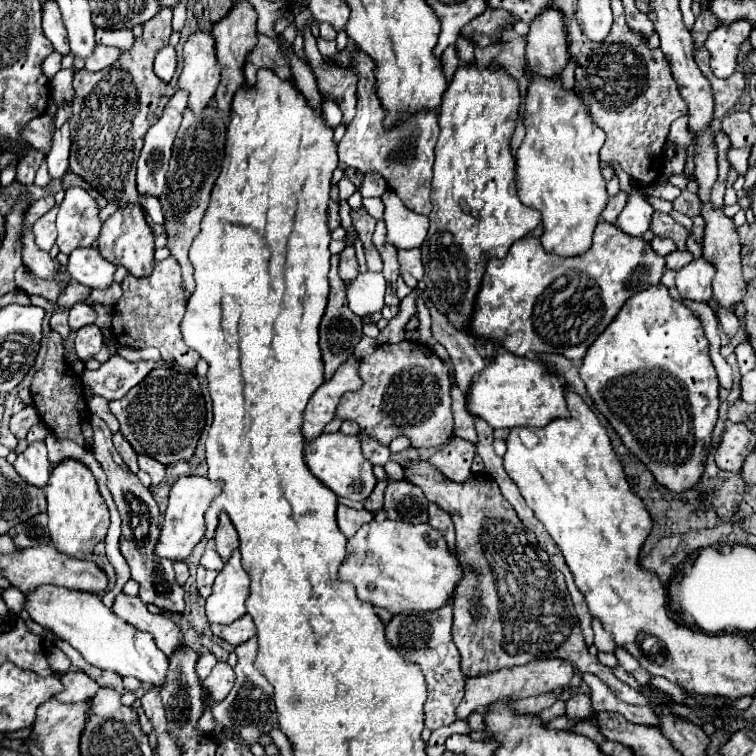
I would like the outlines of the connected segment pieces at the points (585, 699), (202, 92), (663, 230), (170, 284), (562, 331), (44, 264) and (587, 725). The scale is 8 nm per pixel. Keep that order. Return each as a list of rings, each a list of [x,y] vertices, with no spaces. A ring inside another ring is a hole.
[[[574,694],[568,702],[566,702],[566,714],[568,718],[588,718],[592,714],[592,702],[588,694]]]
[[[204,32],[190,34],[184,44],[184,64],[178,76],[178,90],[188,92],[188,108],[196,114],[210,106],[220,82],[220,64],[214,52],[214,38]]]
[[[654,212],[654,216],[652,216],[652,224],[650,224],[650,230],[652,230],[656,236],[662,236],[662,238],[670,238],[670,240],[674,240],[674,244],[676,244],[678,250],[686,250],[688,230],[686,230],[684,226],[676,224],[668,214]]]
[[[172,256],[156,262],[152,274],[144,276],[144,280],[136,280],[132,274],[126,274],[122,282],[122,298],[114,306],[112,334],[120,346],[136,350],[154,346],[160,350],[160,358],[168,362],[170,368],[184,374],[194,374],[200,354],[188,348],[180,334],[180,320],[186,312],[186,298],[180,290],[180,280],[180,266]]]
[[[604,220],[596,224],[592,246],[574,258],[548,254],[542,248],[540,238],[526,236],[512,244],[506,258],[488,260],[482,288],[476,298],[470,332],[474,332],[478,338],[496,340],[502,348],[514,352],[516,356],[526,356],[528,352],[558,352],[570,360],[580,360],[630,296],[646,290],[650,284],[660,284],[664,268],[664,256],[656,254],[644,238],[628,236],[618,226]]]
[[[26,228],[24,232],[24,264],[40,278],[44,280],[54,280],[56,272],[54,272],[54,260],[48,252],[38,250],[34,244],[34,234],[30,228]]]
[[[582,722],[582,724],[578,724],[578,726],[576,726],[572,732],[584,734],[584,736],[592,738],[592,740],[594,740],[594,742],[598,742],[598,744],[606,742],[606,740],[604,740],[604,736],[600,736],[600,730],[596,728],[596,724],[592,724],[592,722]]]

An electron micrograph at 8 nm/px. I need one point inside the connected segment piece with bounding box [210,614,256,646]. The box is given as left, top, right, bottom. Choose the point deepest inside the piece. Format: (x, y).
(238, 632)

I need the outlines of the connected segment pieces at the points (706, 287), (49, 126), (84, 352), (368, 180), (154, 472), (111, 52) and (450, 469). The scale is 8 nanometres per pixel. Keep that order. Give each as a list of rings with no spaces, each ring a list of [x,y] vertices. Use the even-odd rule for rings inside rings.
[[[704,258],[692,260],[676,276],[676,288],[680,296],[686,296],[694,302],[708,304],[712,298],[712,276],[714,268]]]
[[[42,114],[34,120],[28,122],[28,126],[24,126],[20,130],[20,136],[24,138],[24,142],[32,144],[34,148],[42,150],[42,152],[48,152],[50,150],[50,138],[52,138],[52,132],[54,132],[54,124],[52,124],[52,118]]]
[[[84,326],[76,332],[76,340],[74,340],[74,348],[76,354],[80,356],[80,360],[88,360],[92,358],[96,352],[102,350],[102,332],[98,330],[98,326]]]
[[[366,174],[362,186],[358,188],[358,192],[360,192],[364,198],[366,198],[366,196],[376,196],[376,198],[380,198],[386,190],[388,190],[388,186],[386,186],[386,182],[384,182],[384,178],[382,178],[380,174]]]
[[[140,454],[140,456],[138,456],[138,466],[140,466],[140,470],[144,470],[146,474],[150,474],[150,478],[152,478],[152,484],[154,484],[154,486],[162,482],[164,472],[166,472],[164,464],[160,464],[160,462],[158,462],[158,460],[154,460],[154,458],[148,458],[148,456]]]
[[[96,46],[94,48],[94,54],[86,60],[86,70],[88,72],[98,72],[106,66],[110,66],[112,62],[116,62],[120,56],[120,50],[118,48],[110,48],[110,46]]]
[[[454,436],[446,446],[442,446],[434,456],[430,456],[430,464],[440,470],[448,480],[464,482],[472,476],[470,464],[476,454],[476,448],[472,442]]]

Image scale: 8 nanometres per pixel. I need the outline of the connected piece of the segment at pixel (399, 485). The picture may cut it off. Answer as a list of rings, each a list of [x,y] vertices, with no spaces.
[[[388,480],[384,510],[392,520],[412,524],[428,520],[428,500],[424,498],[424,492],[406,480]]]

